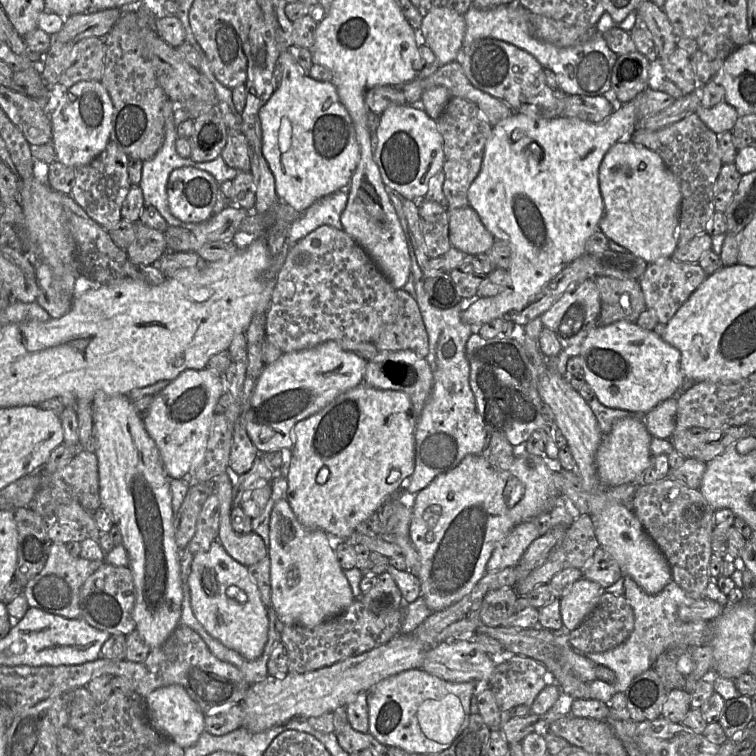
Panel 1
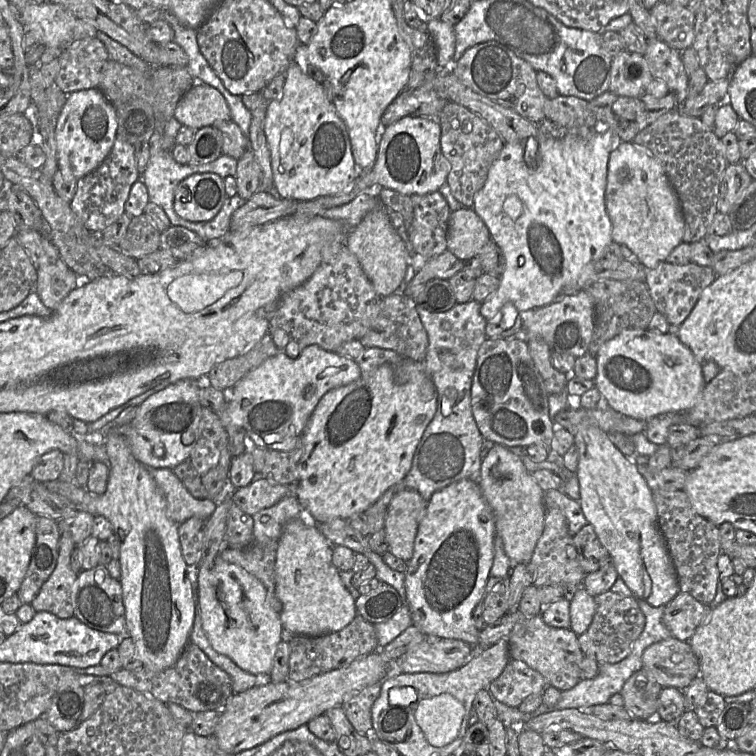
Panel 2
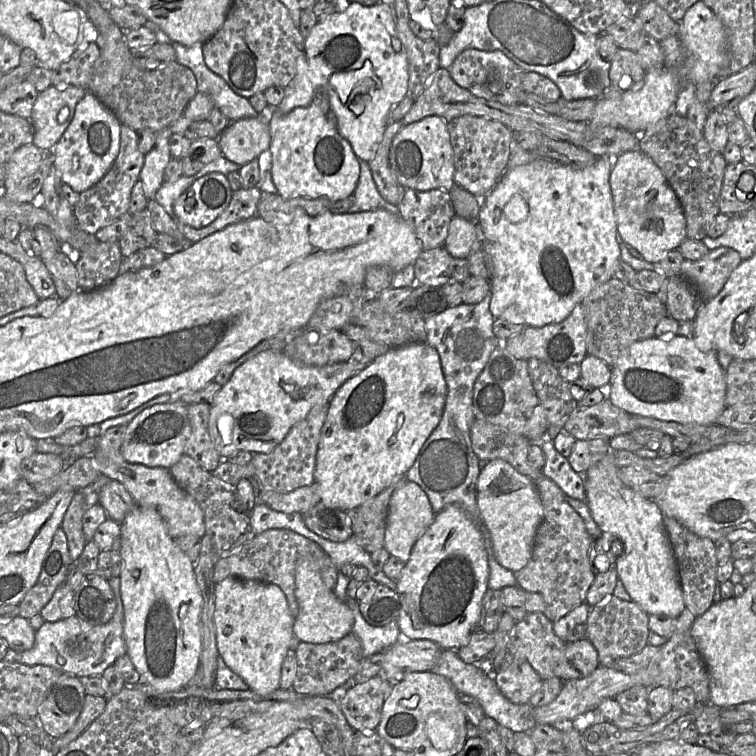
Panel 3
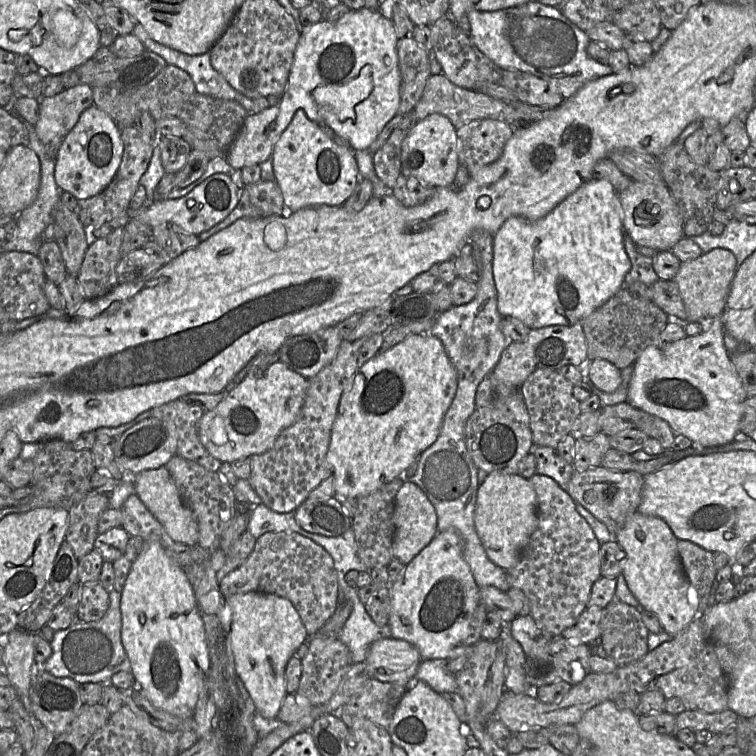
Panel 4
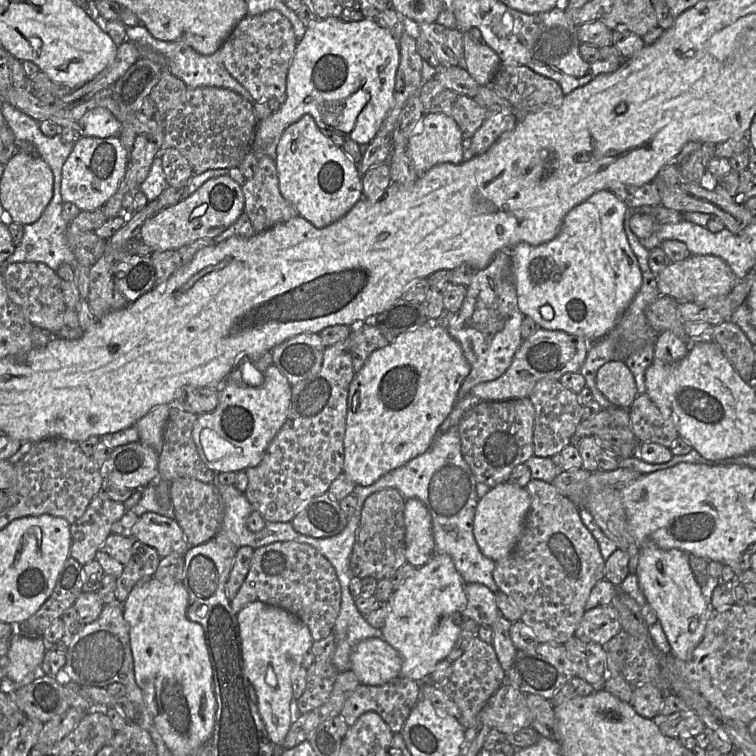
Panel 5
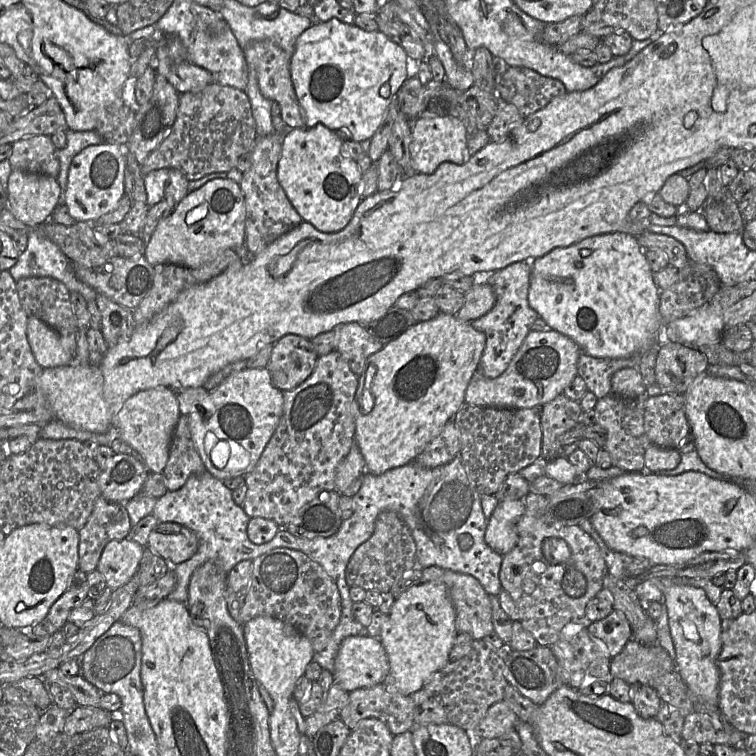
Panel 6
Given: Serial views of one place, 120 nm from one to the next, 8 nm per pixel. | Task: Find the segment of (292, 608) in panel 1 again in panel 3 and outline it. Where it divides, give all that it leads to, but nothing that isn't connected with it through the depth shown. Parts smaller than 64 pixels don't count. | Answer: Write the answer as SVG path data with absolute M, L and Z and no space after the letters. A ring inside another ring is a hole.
M304 559L295 570L295 597L299 606L294 619L293 634L302 642L330 643L336 642L352 631L354 615L345 601L339 600L334 592L328 589L318 571L318 564Z

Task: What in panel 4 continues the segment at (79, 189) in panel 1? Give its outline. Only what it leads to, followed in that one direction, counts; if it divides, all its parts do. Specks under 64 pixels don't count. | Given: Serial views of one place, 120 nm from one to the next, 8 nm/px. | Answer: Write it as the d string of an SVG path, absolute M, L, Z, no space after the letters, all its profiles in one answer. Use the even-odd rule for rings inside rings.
M135 127L122 129L121 137L124 150L120 166L114 178L99 194L85 200L79 200L78 209L76 209L80 222L83 224L87 233L87 239L88 234L92 234L94 229L128 212L130 201L140 185L140 179L148 169L151 161L156 141L146 142Z

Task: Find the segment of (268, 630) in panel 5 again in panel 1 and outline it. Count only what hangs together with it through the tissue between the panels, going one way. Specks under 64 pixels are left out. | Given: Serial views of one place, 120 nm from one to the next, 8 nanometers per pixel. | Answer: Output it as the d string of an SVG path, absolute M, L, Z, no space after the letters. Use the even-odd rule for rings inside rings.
M218 540L208 551L193 555L188 577L193 613L213 638L245 659L258 659L267 642L269 620L267 607L246 566L234 560Z

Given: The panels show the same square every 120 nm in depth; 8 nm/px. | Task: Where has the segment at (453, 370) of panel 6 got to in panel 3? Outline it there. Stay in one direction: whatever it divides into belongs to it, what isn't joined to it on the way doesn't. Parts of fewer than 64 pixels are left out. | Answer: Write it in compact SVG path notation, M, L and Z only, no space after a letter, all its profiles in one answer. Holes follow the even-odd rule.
M426 342L390 348L347 379L329 401L321 431L314 472L320 503L328 508L348 511L360 507L405 478L425 441L441 420L446 395L447 385L439 354Z

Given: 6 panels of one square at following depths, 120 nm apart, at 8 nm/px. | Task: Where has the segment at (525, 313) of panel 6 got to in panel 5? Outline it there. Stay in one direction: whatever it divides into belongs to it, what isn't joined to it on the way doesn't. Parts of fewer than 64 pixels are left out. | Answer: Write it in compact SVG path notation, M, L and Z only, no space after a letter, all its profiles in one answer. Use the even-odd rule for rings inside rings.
M501 250L486 268L475 272L462 307L447 327L471 366L458 391L458 399L471 394L477 384L497 379L509 368L523 341L521 323L524 317L517 304L510 254L508 250Z

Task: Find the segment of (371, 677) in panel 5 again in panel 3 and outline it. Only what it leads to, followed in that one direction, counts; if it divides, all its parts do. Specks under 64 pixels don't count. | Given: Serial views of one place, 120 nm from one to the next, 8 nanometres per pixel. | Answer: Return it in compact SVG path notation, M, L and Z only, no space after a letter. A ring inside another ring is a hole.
M401 639L382 653L379 676L395 684L413 672L431 671L436 665L441 647L427 639Z

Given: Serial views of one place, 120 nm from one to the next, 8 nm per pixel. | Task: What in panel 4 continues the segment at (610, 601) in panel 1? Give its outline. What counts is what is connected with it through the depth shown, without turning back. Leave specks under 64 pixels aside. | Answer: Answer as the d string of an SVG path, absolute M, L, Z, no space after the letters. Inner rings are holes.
M613 600L603 608L599 643L619 667L649 652L648 636L642 613L636 607Z

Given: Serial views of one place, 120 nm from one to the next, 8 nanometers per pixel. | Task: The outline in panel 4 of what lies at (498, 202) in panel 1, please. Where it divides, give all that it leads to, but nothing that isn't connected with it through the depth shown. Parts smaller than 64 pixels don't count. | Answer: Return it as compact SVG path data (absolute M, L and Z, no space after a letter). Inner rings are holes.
M593 178L584 183L539 220L531 221L520 216L512 216L493 235L493 276L497 290L498 312L502 317L511 317L522 321L531 330L552 325L571 326L583 320L623 287L624 278L630 269L631 261L624 247L623 208L618 192L605 179Z

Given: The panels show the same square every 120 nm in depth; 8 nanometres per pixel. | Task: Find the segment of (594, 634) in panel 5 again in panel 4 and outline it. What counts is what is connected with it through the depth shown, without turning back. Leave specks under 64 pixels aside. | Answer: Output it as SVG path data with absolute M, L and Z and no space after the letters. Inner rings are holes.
M588 606L578 618L576 624L565 629L561 636L576 643L594 644L599 642L602 612L601 607Z

